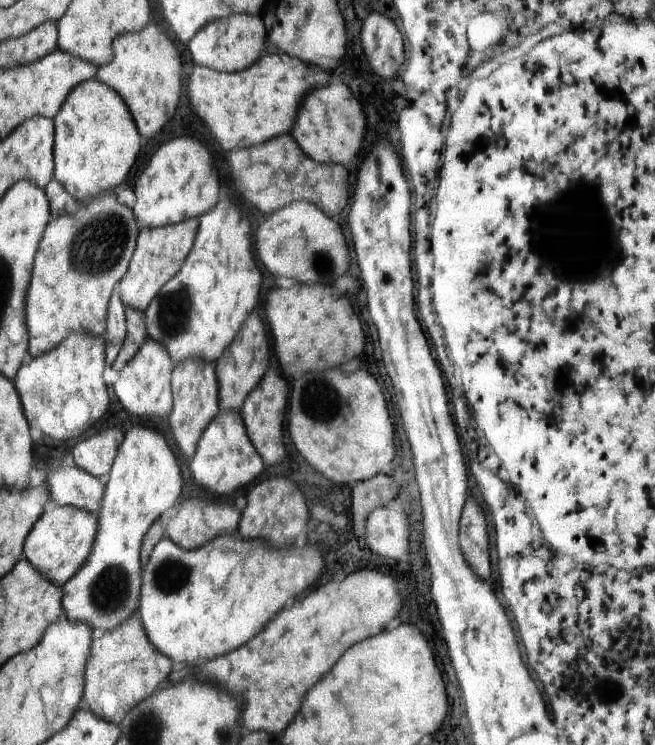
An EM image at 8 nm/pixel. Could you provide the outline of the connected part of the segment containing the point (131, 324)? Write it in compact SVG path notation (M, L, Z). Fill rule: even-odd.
M128 305L125 306L125 319L127 333L119 350L118 356L112 364L116 372L120 372L128 361L139 351L139 348L148 338L147 326L145 323L145 313L141 313Z

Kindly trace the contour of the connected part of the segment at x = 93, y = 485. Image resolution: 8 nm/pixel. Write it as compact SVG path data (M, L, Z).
M75 464L65 465L48 474L45 485L55 505L68 505L98 514L105 489L104 480Z

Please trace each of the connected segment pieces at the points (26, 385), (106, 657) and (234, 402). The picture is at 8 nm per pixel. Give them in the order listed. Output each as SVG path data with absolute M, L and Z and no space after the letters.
M76 333L68 335L58 347L47 352L46 355L33 359L27 358L14 380L30 426L40 428L45 435L52 436L56 440L68 440L68 438L78 438L92 424L102 420L110 408L107 386L102 379L102 372L106 365L105 358L104 336L91 337Z
M138 614L116 630L91 641L84 671L83 705L97 717L119 722L138 704L154 694L172 670L172 662L148 640Z
M252 311L245 320L235 339L227 346L227 350L215 362L215 373L219 388L219 405L222 411L238 411L247 396L258 386L264 373L269 368L270 342L266 336L266 328L258 316Z

